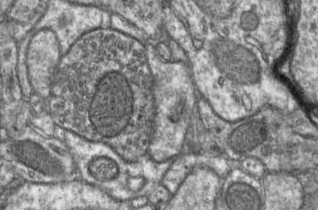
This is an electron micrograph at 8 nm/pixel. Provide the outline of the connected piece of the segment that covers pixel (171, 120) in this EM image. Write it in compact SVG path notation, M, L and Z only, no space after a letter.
M147 41L144 44L147 62L153 77L155 106L153 134L147 153L154 161L164 162L182 153L192 110L199 95L192 80L189 65L180 61L162 60L155 49L157 43Z

